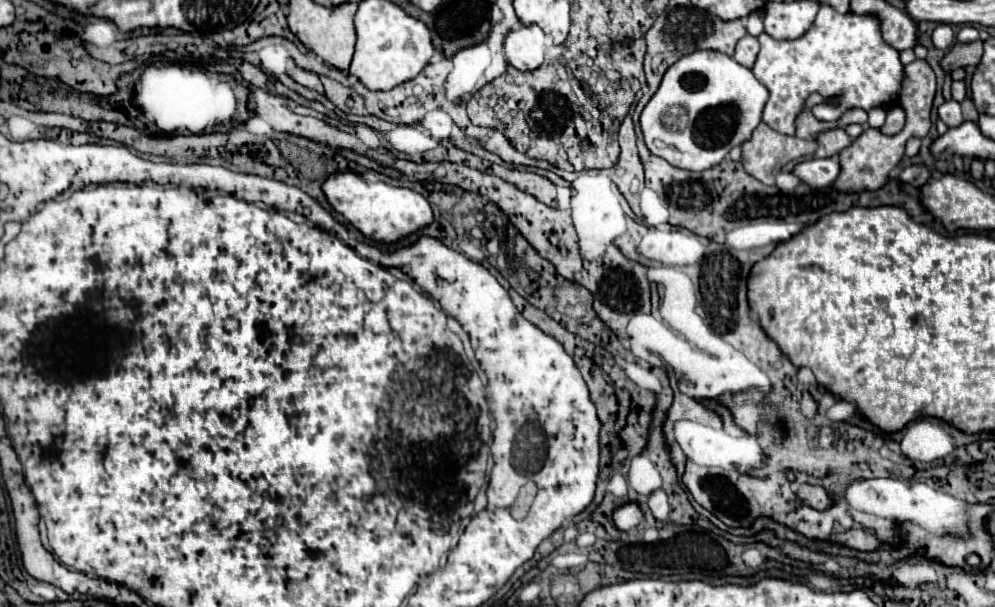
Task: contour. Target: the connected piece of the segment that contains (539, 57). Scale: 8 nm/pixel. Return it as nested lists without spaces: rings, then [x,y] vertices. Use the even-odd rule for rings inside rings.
[[[521,26],[505,38],[505,56],[521,72],[537,70],[543,64],[545,34],[539,26]]]

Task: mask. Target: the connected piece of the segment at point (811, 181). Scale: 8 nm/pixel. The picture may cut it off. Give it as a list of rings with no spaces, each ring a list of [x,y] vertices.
[[[837,156],[831,158],[811,158],[811,160],[803,160],[793,168],[793,174],[809,184],[811,188],[827,188],[835,182],[837,174],[839,174],[839,162]]]

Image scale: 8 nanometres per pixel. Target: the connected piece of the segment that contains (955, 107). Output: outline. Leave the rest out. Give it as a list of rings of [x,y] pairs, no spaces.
[[[949,100],[949,102],[941,104],[941,106],[939,106],[939,118],[941,118],[949,128],[961,126],[961,124],[963,124],[963,116],[961,116],[961,106],[959,106],[959,102]]]

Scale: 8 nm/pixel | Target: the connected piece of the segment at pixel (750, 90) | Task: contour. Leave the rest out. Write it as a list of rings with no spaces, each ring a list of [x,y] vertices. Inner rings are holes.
[[[699,50],[677,60],[661,80],[659,90],[647,102],[641,112],[639,124],[645,138],[645,146],[651,154],[667,160],[675,168],[683,170],[707,170],[717,166],[733,146],[743,144],[751,138],[753,130],[761,122],[763,106],[767,102],[769,92],[753,72],[741,64],[737,64],[731,56],[715,52],[715,50]]]

